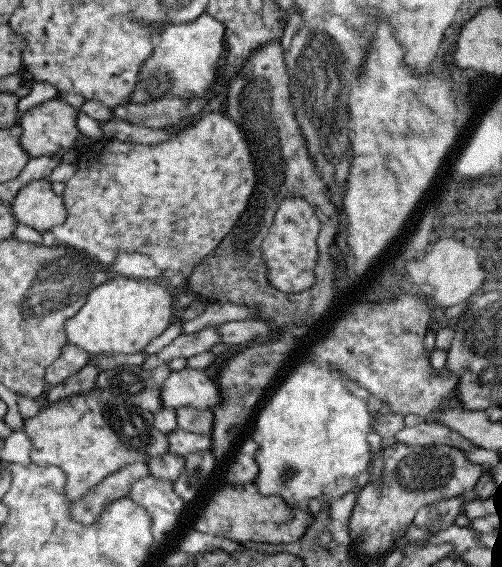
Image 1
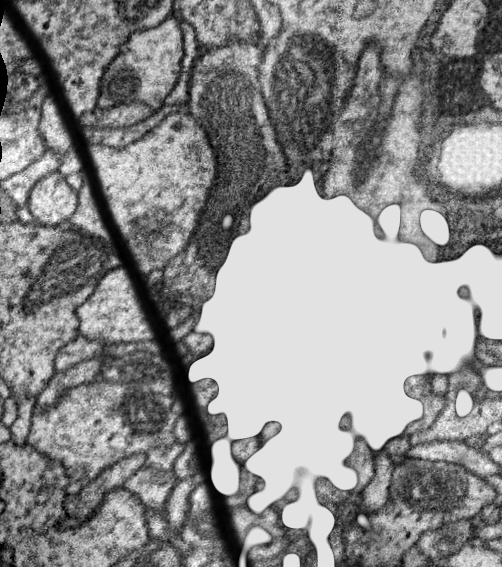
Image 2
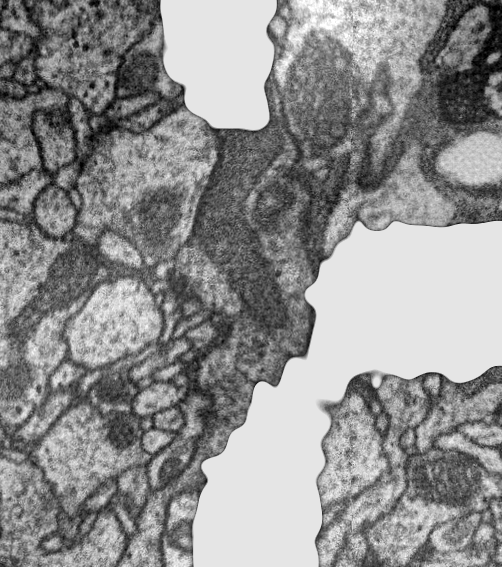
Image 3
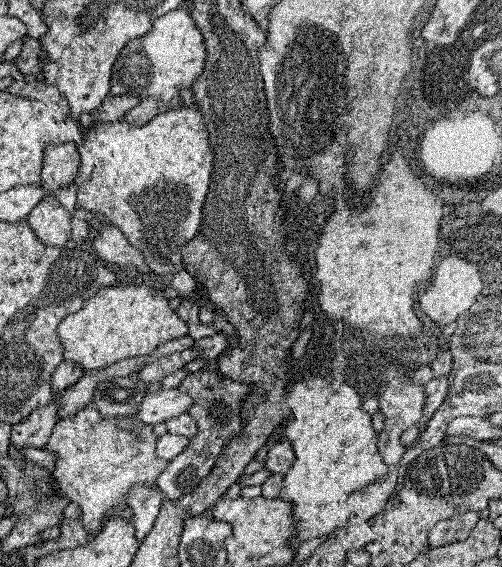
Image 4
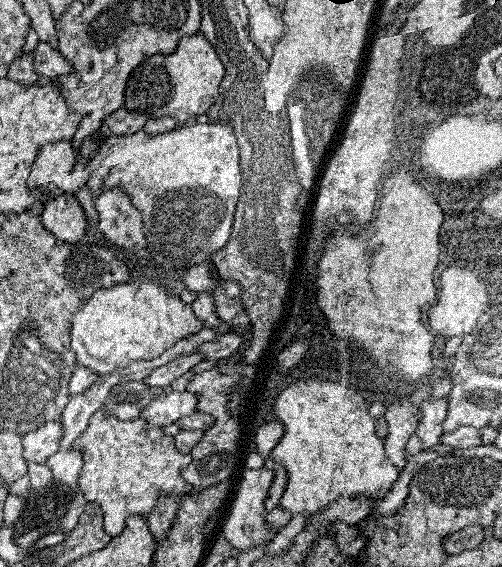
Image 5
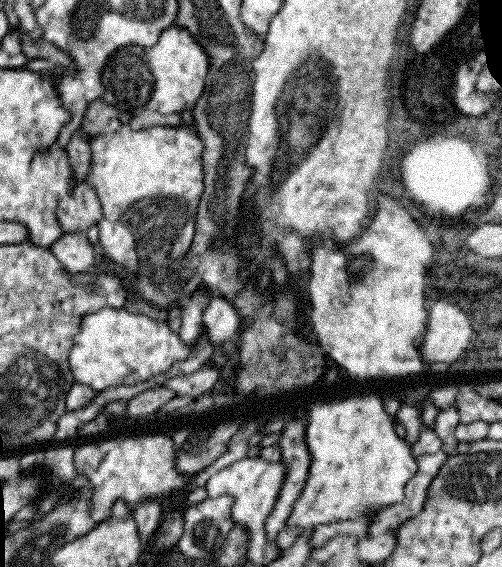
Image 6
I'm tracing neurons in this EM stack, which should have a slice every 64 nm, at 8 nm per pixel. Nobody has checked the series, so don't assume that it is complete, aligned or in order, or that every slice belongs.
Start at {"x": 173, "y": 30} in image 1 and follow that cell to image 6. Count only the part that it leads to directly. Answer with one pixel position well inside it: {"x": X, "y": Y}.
{"x": 167, "y": 80}

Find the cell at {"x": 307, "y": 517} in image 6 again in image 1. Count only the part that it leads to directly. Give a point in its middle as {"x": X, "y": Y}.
{"x": 309, "y": 425}

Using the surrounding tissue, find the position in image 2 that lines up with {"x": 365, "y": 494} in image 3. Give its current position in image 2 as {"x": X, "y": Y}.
{"x": 346, "y": 507}

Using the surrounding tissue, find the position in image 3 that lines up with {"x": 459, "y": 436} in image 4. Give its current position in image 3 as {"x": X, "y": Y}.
{"x": 454, "y": 440}

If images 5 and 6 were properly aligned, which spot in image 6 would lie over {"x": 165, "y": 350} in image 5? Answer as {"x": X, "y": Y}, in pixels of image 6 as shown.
{"x": 154, "y": 375}

